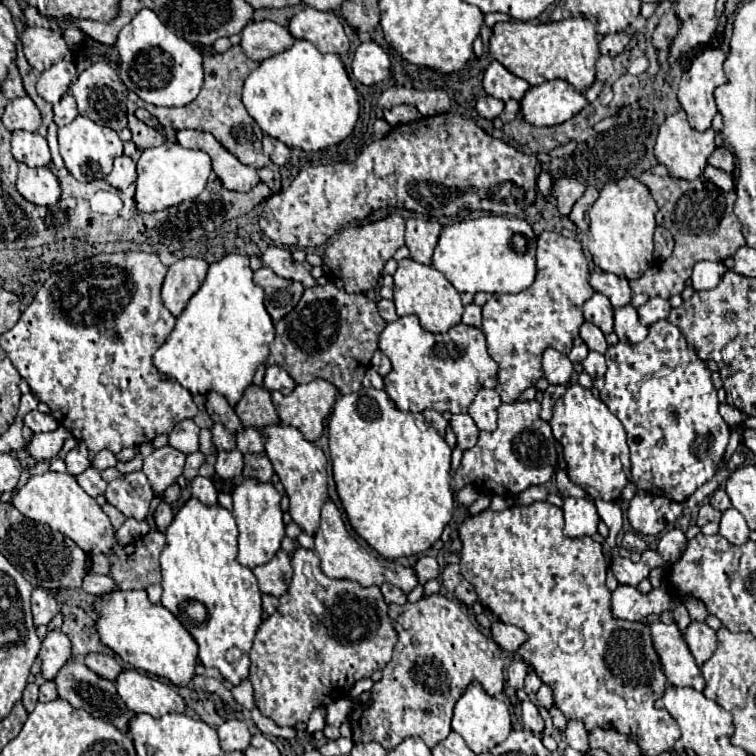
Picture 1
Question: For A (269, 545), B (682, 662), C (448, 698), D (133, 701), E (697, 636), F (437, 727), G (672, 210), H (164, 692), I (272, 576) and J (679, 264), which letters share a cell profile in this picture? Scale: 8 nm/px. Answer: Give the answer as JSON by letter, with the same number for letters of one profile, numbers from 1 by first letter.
{"A":1,"B":2,"C":3,"D":4,"E":5,"F":3,"G":6,"H":4,"I":7,"J":6}

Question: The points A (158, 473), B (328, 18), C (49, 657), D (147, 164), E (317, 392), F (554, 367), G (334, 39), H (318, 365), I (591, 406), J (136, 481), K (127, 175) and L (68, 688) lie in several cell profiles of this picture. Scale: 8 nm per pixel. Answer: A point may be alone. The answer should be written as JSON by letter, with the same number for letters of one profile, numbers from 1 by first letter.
{"A":1,"B":2,"C":3,"D":4,"E":5,"F":6,"G":2,"H":7,"I":8,"J":9,"K":10,"L":11}

